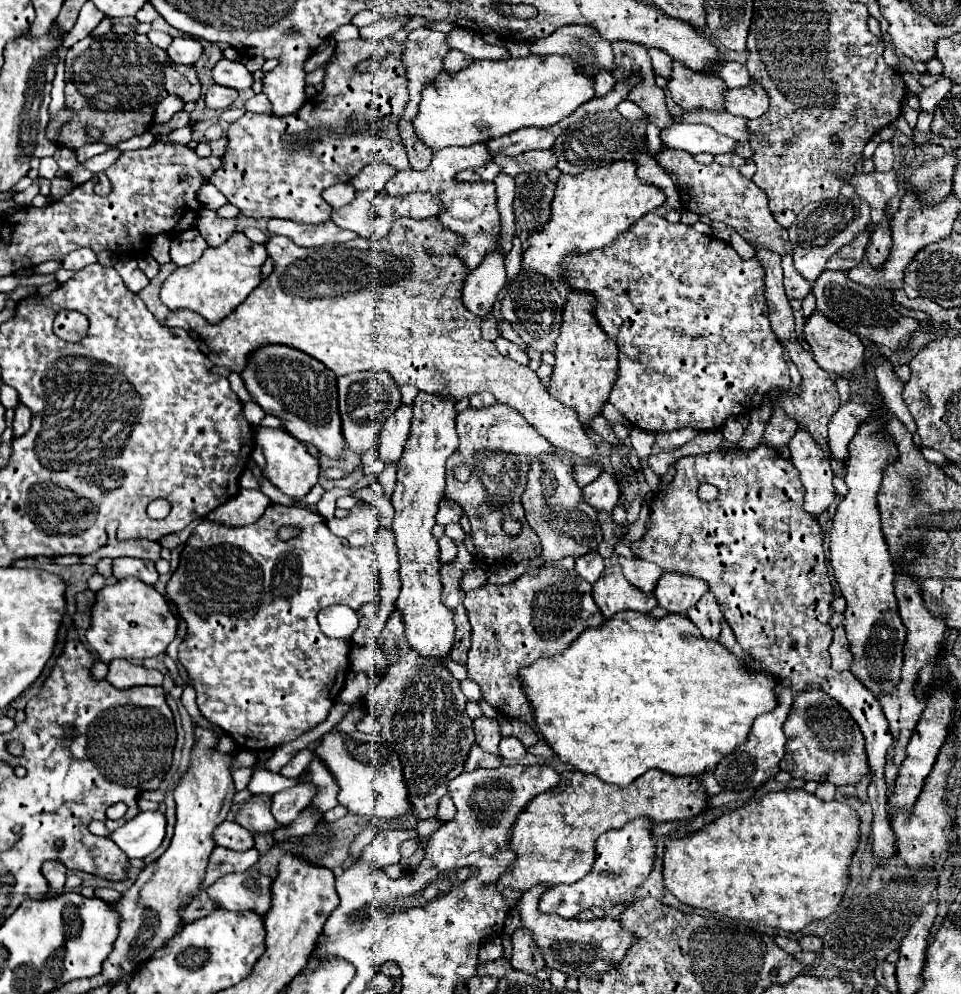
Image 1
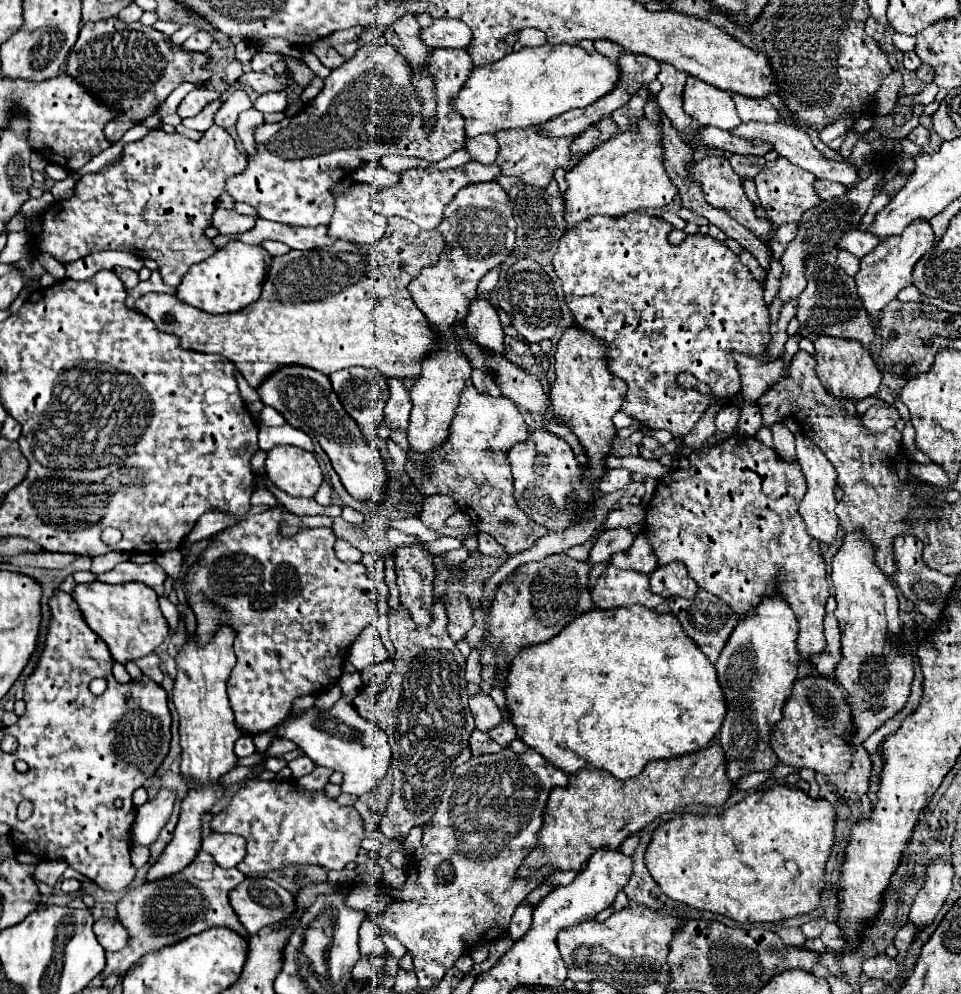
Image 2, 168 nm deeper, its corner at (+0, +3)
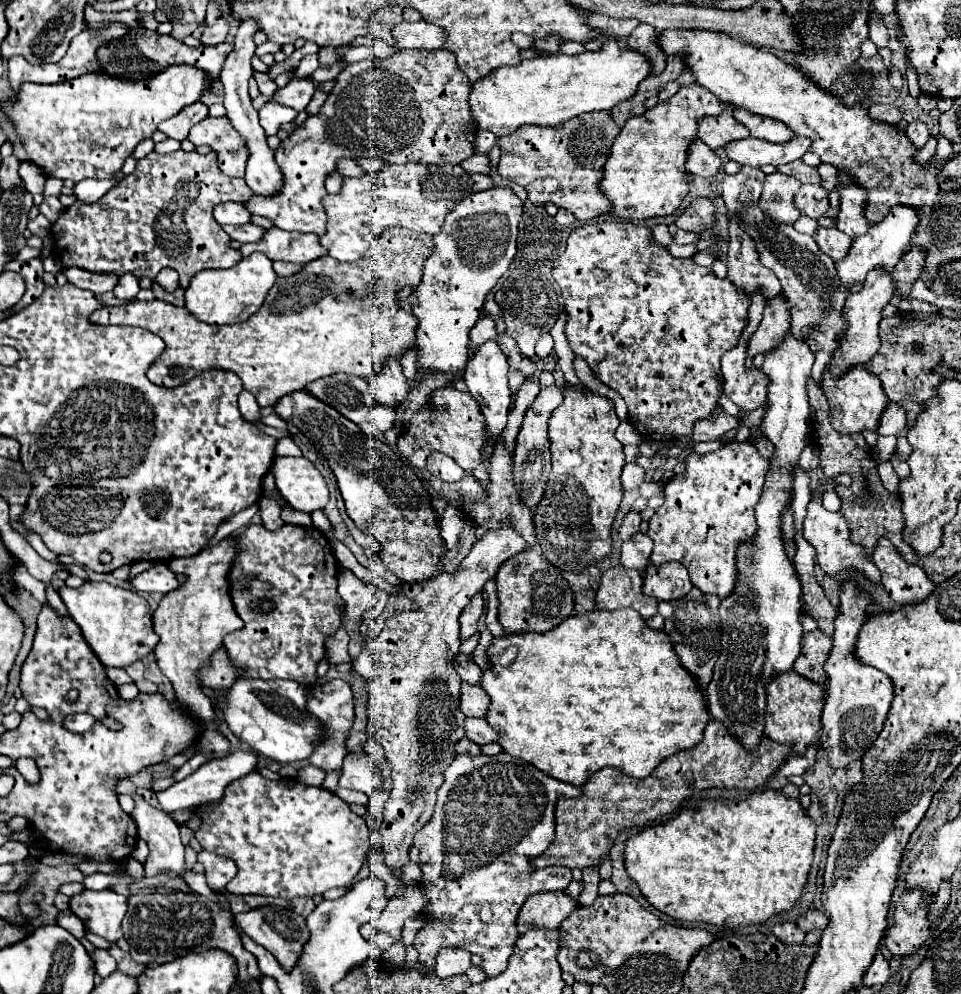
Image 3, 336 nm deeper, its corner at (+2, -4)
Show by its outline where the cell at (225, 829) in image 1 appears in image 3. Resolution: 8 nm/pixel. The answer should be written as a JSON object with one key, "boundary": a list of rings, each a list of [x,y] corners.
{"boundary":[[[201,850],[197,860],[205,866],[205,878],[211,890],[217,890],[217,892],[225,890],[227,882],[237,874],[237,864],[231,858]]]}

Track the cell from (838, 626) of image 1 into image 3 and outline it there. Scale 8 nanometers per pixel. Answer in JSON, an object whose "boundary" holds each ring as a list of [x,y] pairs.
{"boundary":[[[821,630],[807,632],[801,640],[801,654],[793,666],[793,670],[807,680],[813,680],[817,684],[825,684],[825,670],[823,664],[833,648],[833,638],[825,636]]]}

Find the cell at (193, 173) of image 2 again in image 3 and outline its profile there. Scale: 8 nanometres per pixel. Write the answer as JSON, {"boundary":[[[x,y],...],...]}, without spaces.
{"boundary":[[[151,152],[137,162],[137,168],[127,174],[121,182],[117,182],[105,196],[97,202],[75,202],[71,208],[63,210],[57,222],[51,226],[51,238],[55,244],[55,256],[63,264],[63,268],[83,268],[91,272],[117,272],[125,274],[131,272],[137,278],[149,276],[155,278],[161,268],[169,266],[179,272],[181,284],[179,288],[169,294],[161,284],[153,284],[153,292],[157,300],[183,306],[183,292],[193,278],[203,268],[231,268],[241,260],[241,252],[229,248],[229,236],[213,218],[213,208],[221,202],[245,202],[251,198],[251,190],[243,178],[229,178],[219,170],[217,154],[199,154],[199,152],[171,152],[171,154],[157,154]]]}

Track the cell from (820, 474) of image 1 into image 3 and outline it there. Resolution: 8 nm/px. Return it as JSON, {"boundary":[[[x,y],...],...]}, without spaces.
{"boundary":[[[819,480],[821,488],[815,490],[811,496],[811,502],[807,506],[807,516],[803,520],[803,538],[817,550],[817,562],[823,568],[823,572],[835,574],[841,568],[855,568],[855,570],[861,570],[873,582],[879,582],[881,578],[879,578],[877,566],[869,558],[865,558],[865,552],[861,550],[861,546],[857,546],[849,540],[849,526],[847,526],[845,518],[839,512],[829,512],[823,508],[823,504],[821,504],[823,502],[823,486],[827,486],[829,482],[831,480]]]}

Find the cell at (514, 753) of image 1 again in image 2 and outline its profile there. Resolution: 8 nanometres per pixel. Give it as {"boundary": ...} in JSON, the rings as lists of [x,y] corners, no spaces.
{"boundary":[[[503,721],[499,727],[493,727],[493,729],[489,731],[489,737],[491,737],[493,741],[497,741],[499,745],[507,747],[507,745],[517,737],[517,735],[515,735],[515,727],[513,727],[511,723]]]}

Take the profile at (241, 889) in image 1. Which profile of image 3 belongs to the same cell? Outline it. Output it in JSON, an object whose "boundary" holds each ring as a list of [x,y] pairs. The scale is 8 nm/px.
{"boundary":[[[259,906],[253,910],[245,910],[235,914],[235,922],[243,934],[247,934],[257,944],[265,946],[287,970],[291,970],[293,964],[297,962],[297,956],[301,954],[301,948],[307,942],[307,934],[309,934],[305,926],[305,918],[295,914],[291,908],[283,908],[283,906]]]}

